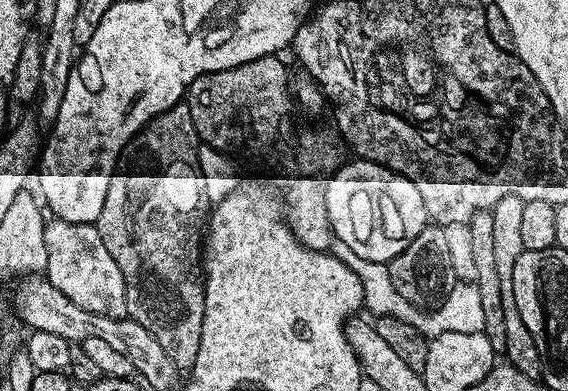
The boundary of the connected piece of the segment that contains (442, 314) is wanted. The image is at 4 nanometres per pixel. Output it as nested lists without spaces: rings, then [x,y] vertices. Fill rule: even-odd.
[[[338,240],[334,242],[333,255],[345,262],[355,272],[357,279],[361,279],[364,306],[368,310],[371,308],[375,315],[396,317],[402,321],[407,321],[413,327],[420,329],[423,336],[428,339],[439,337],[443,333],[451,333],[457,327],[466,333],[481,333],[485,327],[484,312],[481,311],[481,296],[475,283],[452,285],[449,295],[443,300],[442,305],[430,311],[424,311],[416,309],[414,305],[401,299],[401,295],[397,295],[397,291],[393,287],[393,279],[384,262],[361,259],[361,255],[357,255],[357,251],[349,251],[349,247],[345,247],[345,243]],[[458,317],[459,321],[455,321]]]

